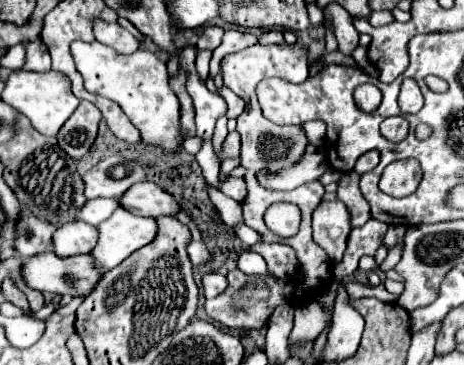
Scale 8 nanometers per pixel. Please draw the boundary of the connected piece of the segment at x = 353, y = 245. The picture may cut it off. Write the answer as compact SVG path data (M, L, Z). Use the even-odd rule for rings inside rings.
M369 219L363 227L352 229L347 240L345 255L341 263L333 269L333 275L341 279L357 271L357 263L363 255L375 255L375 251L381 245L381 239L385 237L385 231L387 231L387 225L377 219Z

